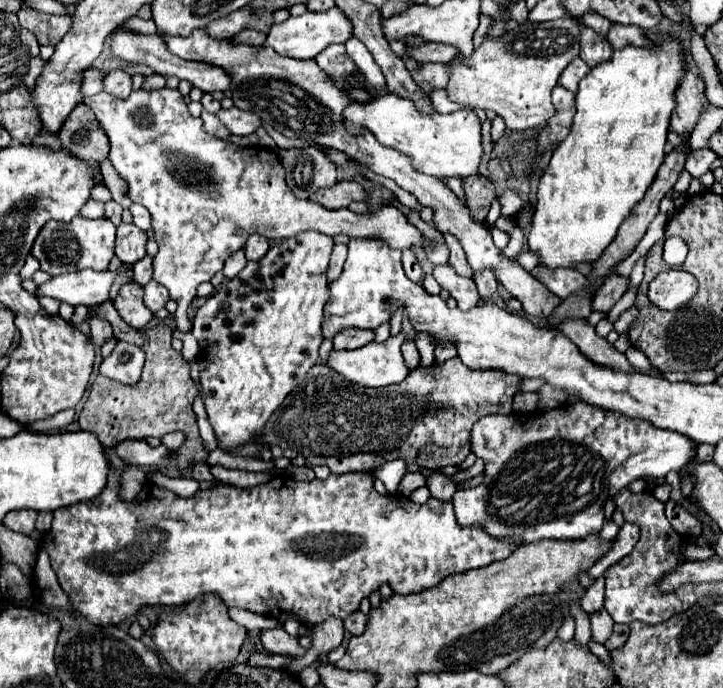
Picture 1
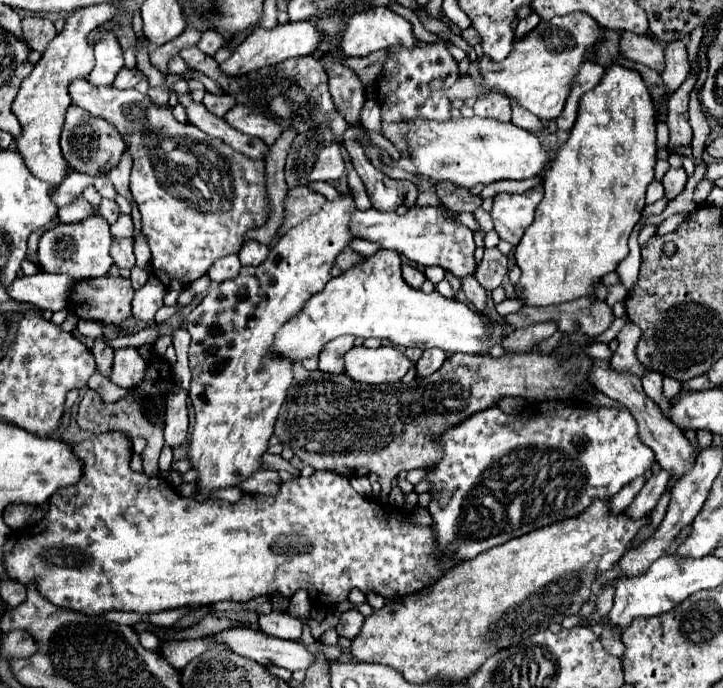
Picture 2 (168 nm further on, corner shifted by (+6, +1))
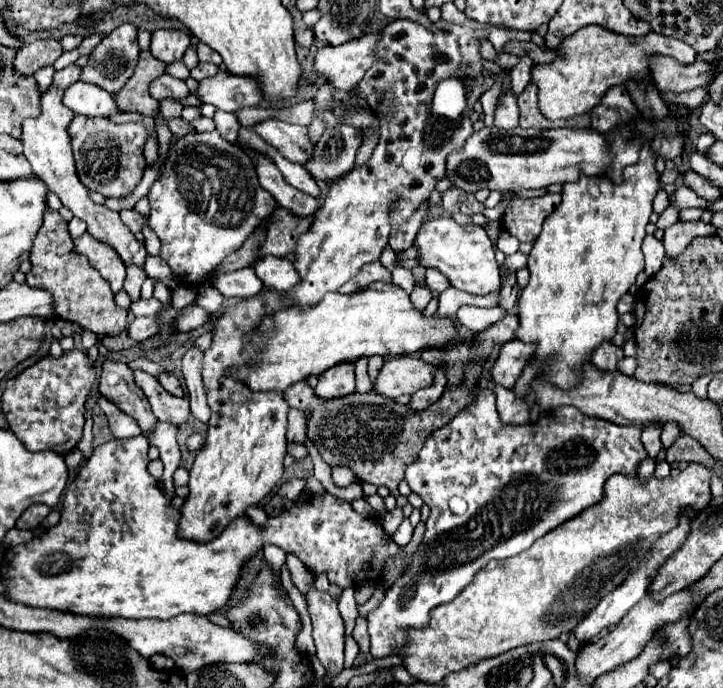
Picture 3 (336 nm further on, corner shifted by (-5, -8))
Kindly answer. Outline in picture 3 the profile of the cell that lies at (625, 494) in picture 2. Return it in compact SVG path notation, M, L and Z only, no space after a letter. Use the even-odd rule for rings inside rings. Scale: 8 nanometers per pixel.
M644 459L644 461L640 461L640 465L638 465L638 475L640 475L640 479L642 481L648 481L650 477L654 477L654 461L652 459Z

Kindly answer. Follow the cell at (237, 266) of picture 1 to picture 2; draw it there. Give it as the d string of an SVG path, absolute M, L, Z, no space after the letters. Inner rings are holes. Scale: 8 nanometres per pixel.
M233 254L233 256L225 256L225 258L219 258L211 270L209 270L209 278L213 282L225 282L229 278L235 278L239 274L239 268L241 268L241 262L239 258Z

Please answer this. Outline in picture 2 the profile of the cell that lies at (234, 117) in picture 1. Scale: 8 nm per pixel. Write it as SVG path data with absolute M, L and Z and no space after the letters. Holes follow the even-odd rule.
M237 104L233 106L225 116L225 122L231 124L235 130L249 134L249 136L257 136L265 142L269 142L269 146L279 138L281 128L279 124L275 124L271 118L265 118L261 114L255 114L251 108Z

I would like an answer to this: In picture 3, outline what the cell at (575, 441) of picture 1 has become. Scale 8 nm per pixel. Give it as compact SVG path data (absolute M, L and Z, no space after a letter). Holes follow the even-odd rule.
M476 387L472 401L444 427L440 427L438 431L434 431L424 447L418 453L416 463L408 465L406 469L406 483L410 485L412 493L420 495L424 499L424 503L430 507L430 517L426 521L426 533L424 539L420 543L420 547L414 551L412 563L410 567L404 571L404 575L400 575L396 579L396 583L386 591L384 599L380 601L380 605L368 613L368 633L372 637L372 647L370 647L370 655L374 659L382 659L388 655L396 655L396 651L400 651L402 647L406 647L408 643L408 631L410 629L424 629L428 627L428 619L430 619L430 611L442 603L452 601L466 585L472 583L474 575L492 559L508 559L512 555L522 553L524 549L528 549L538 537L546 535L548 531L552 531L554 527L558 527L560 523L564 523L566 519L572 519L574 515L578 515L580 511L584 511L590 505L596 505L602 495L604 495L604 483L610 475L614 473L622 473L622 475L630 475L634 477L638 473L638 463L646 459L646 451L644 445L640 441L640 429L638 427L624 427L624 425L616 425L604 419L596 419L596 417L584 417L576 407L556 407L552 411L548 411L546 415L542 415L536 423L526 423L526 425L504 425L498 417L498 409L496 409L496 395L492 389L484 389L484 387Z

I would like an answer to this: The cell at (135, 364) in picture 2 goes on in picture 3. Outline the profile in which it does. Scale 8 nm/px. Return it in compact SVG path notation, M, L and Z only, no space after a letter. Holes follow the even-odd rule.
M134 371L136 375L136 383L142 387L144 395L148 397L152 411L156 415L156 419L164 421L164 423L172 423L176 427L180 427L182 423L188 421L190 417L190 403L188 399L178 399L172 397L168 391L164 391L158 383L156 377L144 373L144 371Z

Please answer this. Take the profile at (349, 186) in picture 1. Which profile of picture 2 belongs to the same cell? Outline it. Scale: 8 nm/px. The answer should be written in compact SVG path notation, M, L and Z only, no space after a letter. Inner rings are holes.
M299 186L297 190L289 190L285 196L285 222L279 228L279 234L287 232L289 228L307 220L311 214L319 212L325 202L327 202L325 196L315 194L315 190L311 190L307 186Z

